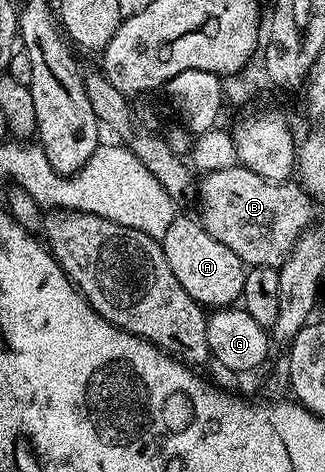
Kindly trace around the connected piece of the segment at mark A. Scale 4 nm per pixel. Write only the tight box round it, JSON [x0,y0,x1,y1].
[159,215,246,310]

